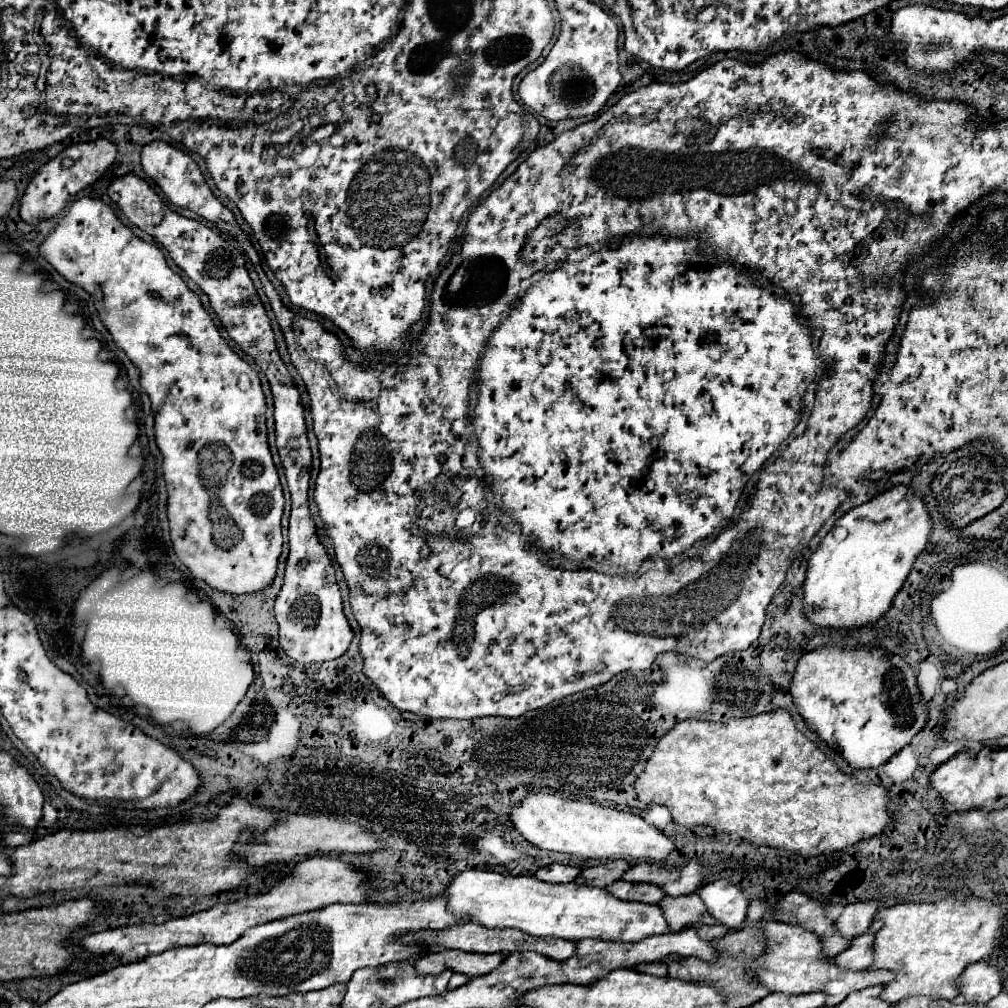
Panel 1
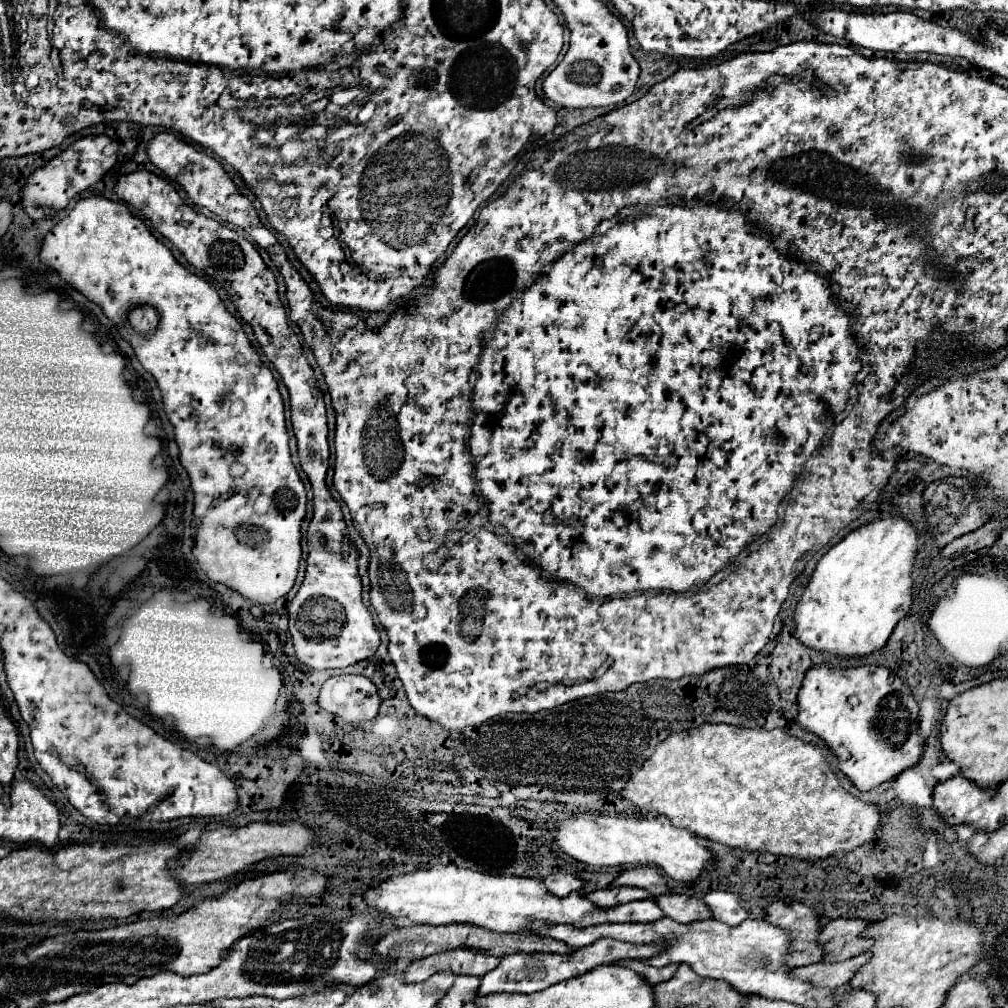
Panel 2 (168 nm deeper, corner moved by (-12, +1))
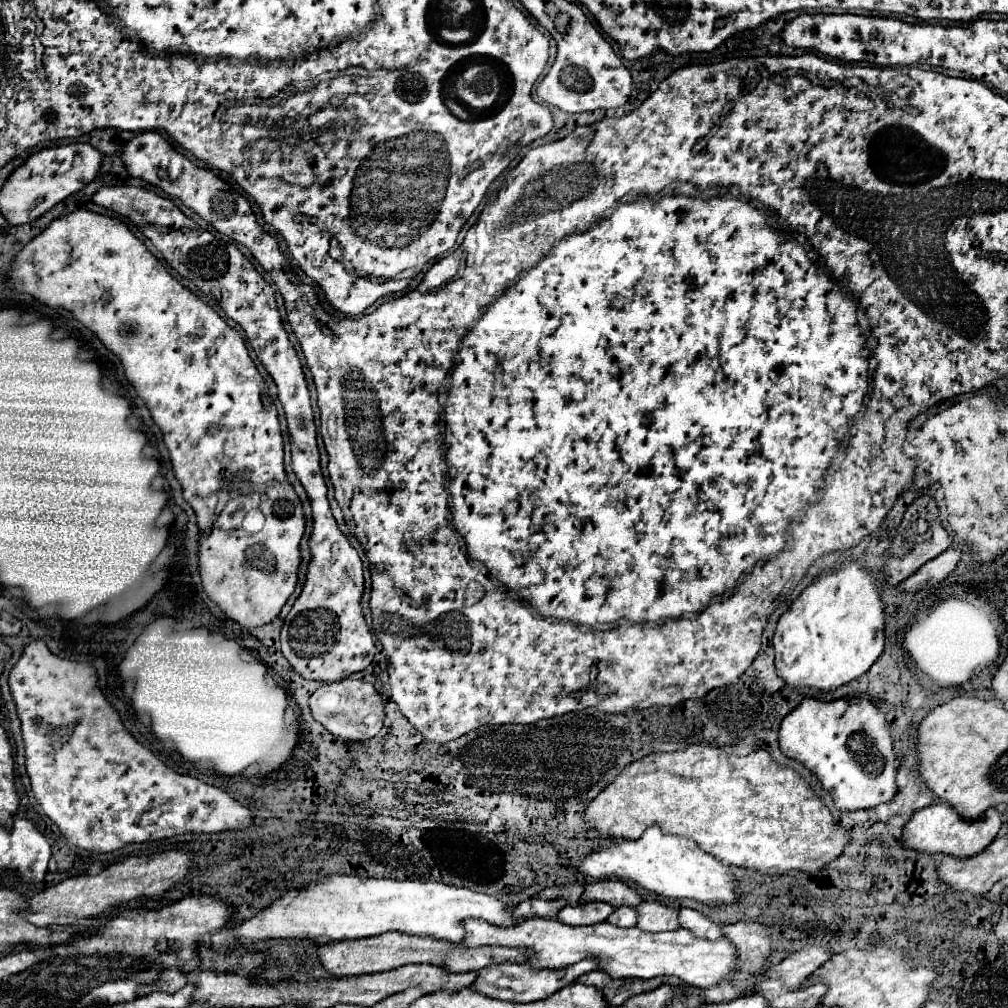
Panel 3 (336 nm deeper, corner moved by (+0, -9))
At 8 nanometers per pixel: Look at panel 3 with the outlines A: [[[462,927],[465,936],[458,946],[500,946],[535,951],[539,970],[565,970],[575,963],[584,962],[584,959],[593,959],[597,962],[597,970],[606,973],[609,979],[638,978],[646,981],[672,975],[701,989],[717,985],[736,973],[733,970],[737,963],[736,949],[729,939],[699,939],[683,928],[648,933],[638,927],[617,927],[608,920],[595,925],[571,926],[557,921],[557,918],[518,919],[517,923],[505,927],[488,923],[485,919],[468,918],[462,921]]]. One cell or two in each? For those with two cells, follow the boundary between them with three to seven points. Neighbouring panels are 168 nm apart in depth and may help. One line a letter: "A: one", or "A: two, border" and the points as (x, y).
A: one

